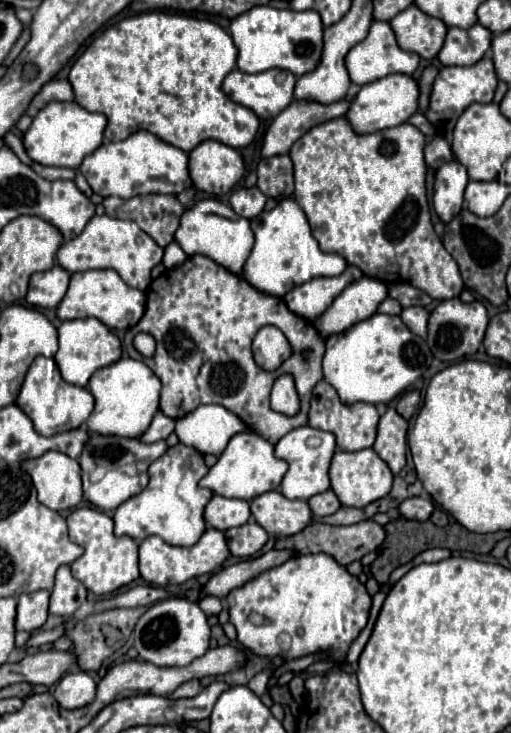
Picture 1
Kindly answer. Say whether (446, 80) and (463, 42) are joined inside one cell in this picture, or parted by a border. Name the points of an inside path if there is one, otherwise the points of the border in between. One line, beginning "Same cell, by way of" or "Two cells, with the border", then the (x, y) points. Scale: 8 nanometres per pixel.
Two cells, with the border (444, 67), (476, 64), (477, 61), (480, 61), (488, 52), (490, 52)

